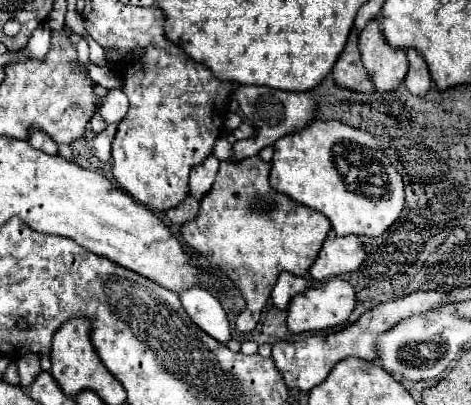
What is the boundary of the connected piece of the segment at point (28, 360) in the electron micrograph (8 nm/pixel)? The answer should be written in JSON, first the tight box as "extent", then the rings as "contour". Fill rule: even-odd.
{"extent":[17,353,41,389],"contour":[[[35,353],[23,355],[17,361],[17,365],[19,365],[19,385],[25,389],[25,387],[29,387],[33,383],[33,377],[41,371],[41,367],[39,367],[39,355],[35,355]]]}

